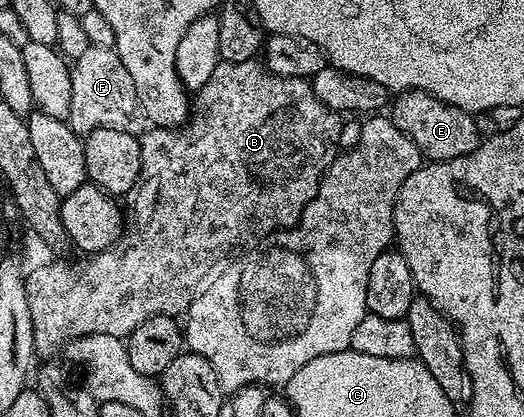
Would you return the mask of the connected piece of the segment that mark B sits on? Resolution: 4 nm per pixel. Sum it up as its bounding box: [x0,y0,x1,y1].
[25,59,344,359]

